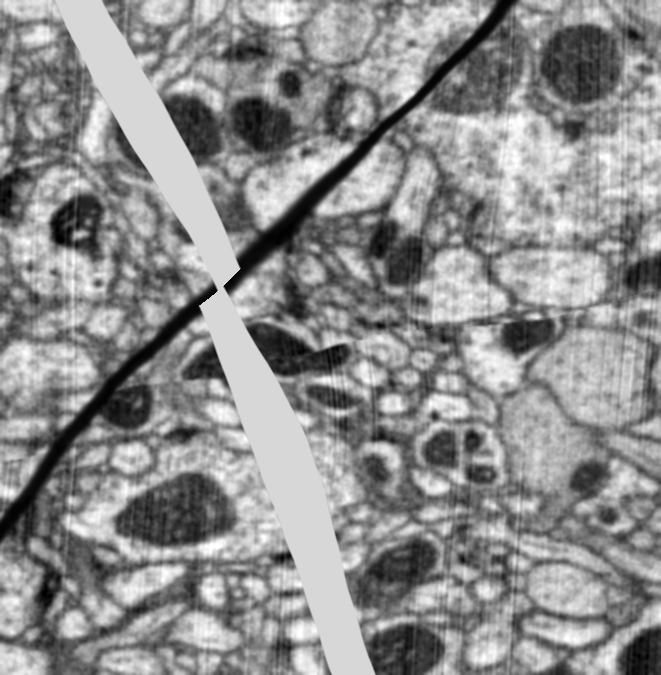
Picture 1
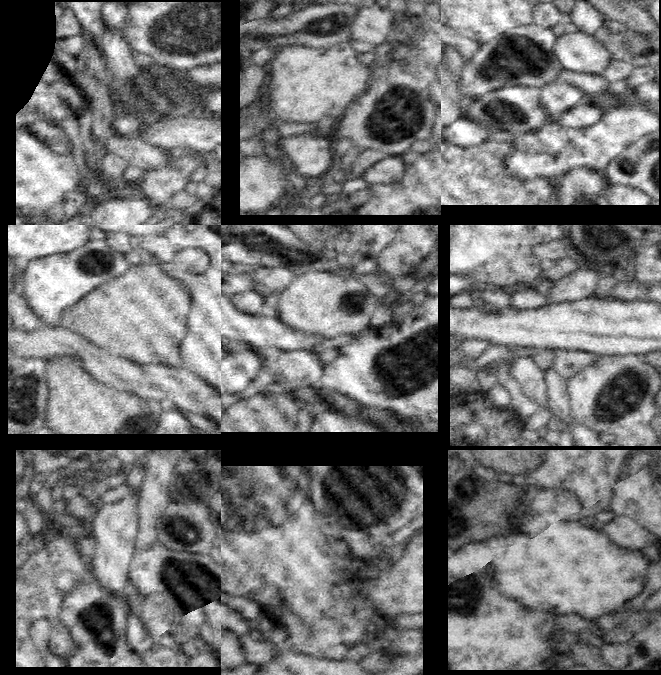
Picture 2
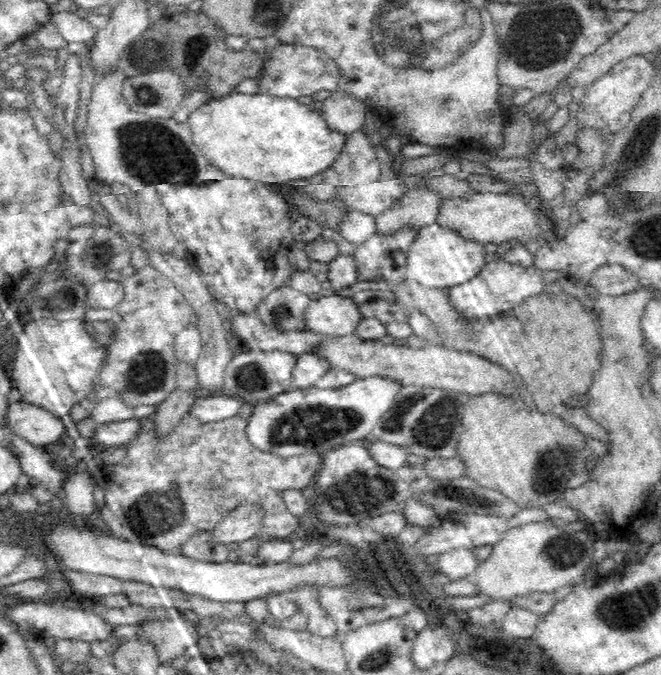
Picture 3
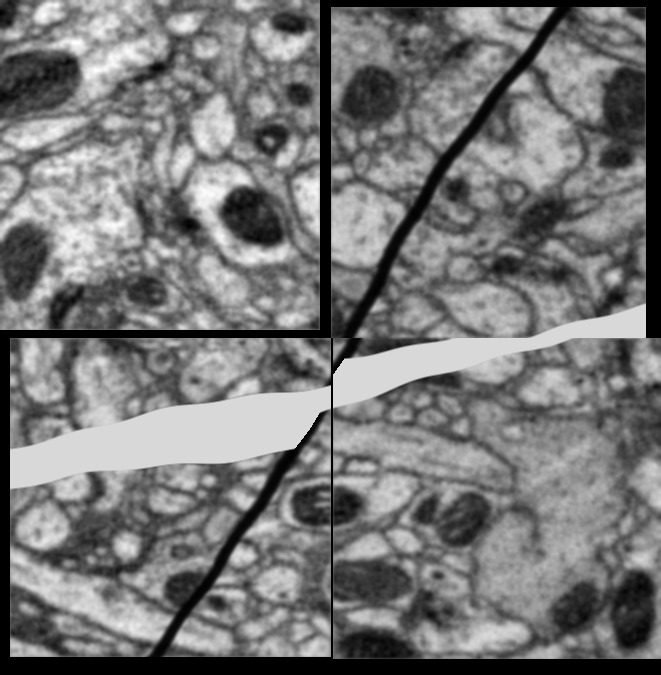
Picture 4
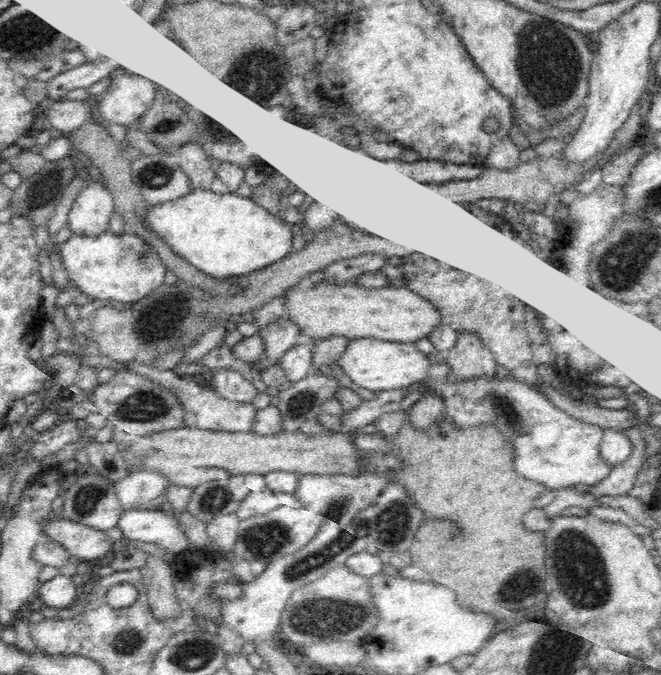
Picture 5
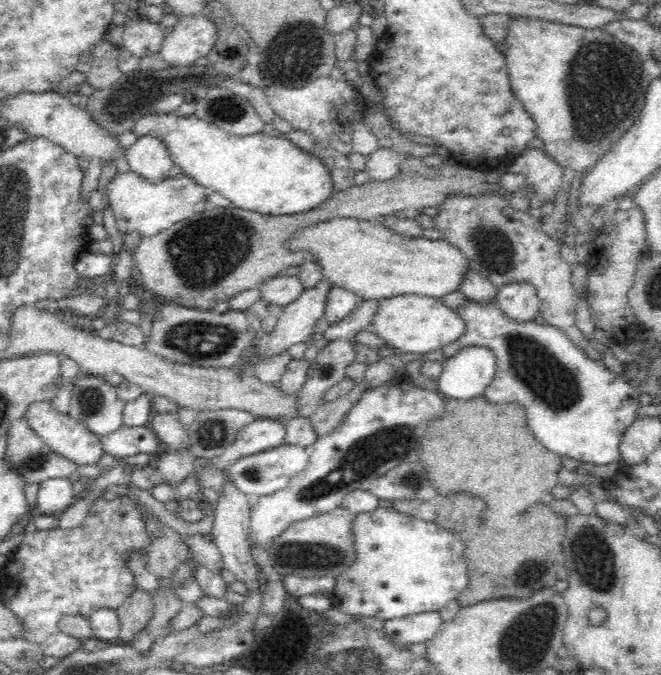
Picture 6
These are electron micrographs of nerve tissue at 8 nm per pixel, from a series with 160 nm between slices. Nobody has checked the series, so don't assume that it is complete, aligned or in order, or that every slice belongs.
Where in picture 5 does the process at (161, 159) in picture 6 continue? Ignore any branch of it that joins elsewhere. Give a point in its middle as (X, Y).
(91, 211)

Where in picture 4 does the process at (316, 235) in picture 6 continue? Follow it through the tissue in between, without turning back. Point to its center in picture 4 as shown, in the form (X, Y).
(495, 310)

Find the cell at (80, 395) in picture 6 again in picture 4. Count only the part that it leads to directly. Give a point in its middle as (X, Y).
(177, 470)

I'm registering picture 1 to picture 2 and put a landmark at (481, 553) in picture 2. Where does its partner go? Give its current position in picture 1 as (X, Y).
(289, 158)

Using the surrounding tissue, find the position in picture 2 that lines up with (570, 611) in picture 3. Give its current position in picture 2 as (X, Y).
(349, 365)

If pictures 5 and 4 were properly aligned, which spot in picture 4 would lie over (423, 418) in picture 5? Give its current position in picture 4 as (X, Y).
(504, 423)

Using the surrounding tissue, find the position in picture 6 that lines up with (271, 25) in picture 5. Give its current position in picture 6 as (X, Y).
(328, 1)

